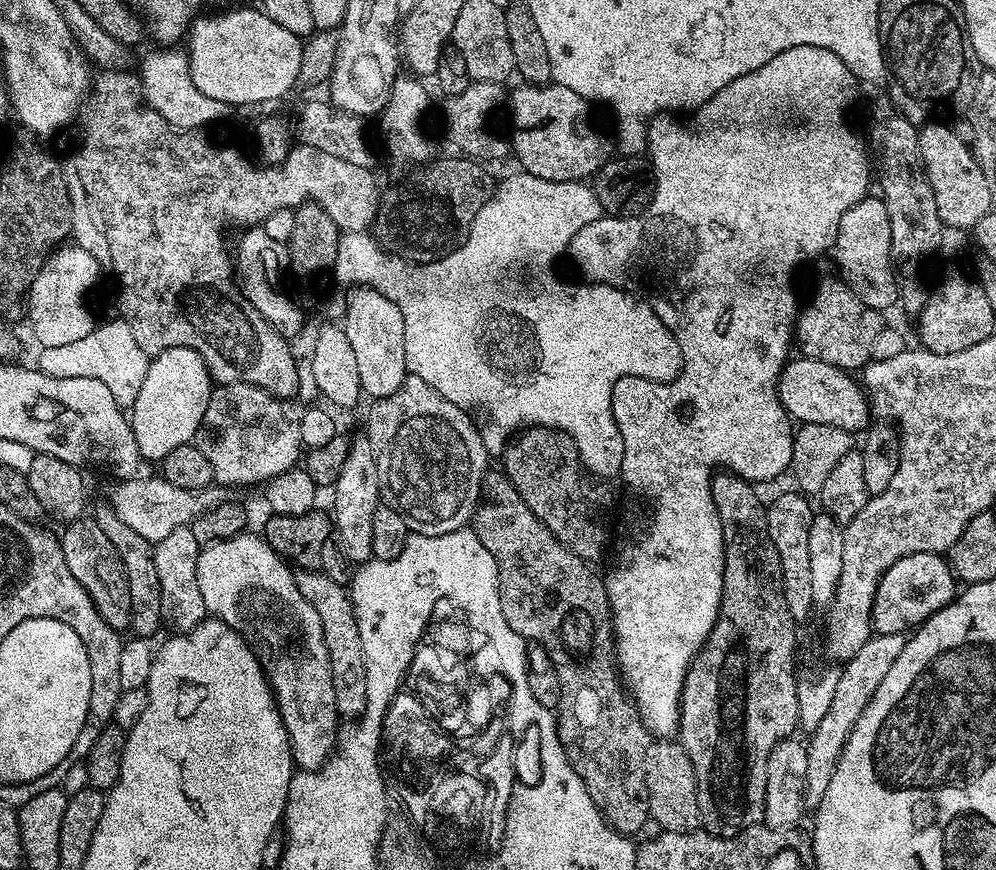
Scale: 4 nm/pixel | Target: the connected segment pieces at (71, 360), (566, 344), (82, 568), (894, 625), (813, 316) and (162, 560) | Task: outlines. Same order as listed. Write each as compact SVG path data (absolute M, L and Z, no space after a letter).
M113 318L109 324L97 323L86 338L78 338L78 342L70 342L67 346L40 348L38 368L46 375L54 378L94 378L104 382L122 409L131 409L138 398L138 390L142 390L142 378L146 378L146 370L150 357L134 342L134 334L130 331L128 321Z
M521 171L520 176L512 176L509 180L504 180L495 185L494 191L491 197L486 202L486 206L482 206L482 210L478 210L478 218L474 218L474 226L470 226L470 234L466 238L466 242L458 250L454 250L448 256L443 256L441 260L435 260L429 264L410 264L410 270L414 272L384 272L384 288L388 288L390 292L385 294L386 298L390 302L397 304L399 310L402 312L402 319L405 323L405 366L407 371L413 376L422 378L422 382L426 382L430 386L434 386L434 390L438 390L438 394L442 394L442 398L446 398L450 402L454 402L460 408L465 410L473 410L477 408L480 412L485 412L488 415L488 425L482 428L482 435L484 438L484 445L489 454L496 454L501 451L508 444L510 437L513 434L519 433L523 429L528 428L547 428L555 429L558 432L572 432L573 438L581 438L580 448L582 449L581 454L594 454L594 446L590 437L588 437L588 416L592 416L592 420L604 420L604 417L610 413L610 405L612 403L612 390L617 387L625 378L629 376L641 376L647 380L662 380L669 381L680 374L680 347L678 342L674 338L674 334L668 331L666 327L660 321L660 313L655 307L647 308L643 304L643 299L637 298L635 295L627 292L619 292L617 288L611 288L605 284L594 284L591 282L579 282L580 284L563 284L562 281L556 277L556 272L552 267L556 264L556 259L559 258L560 252L562 256L562 246L567 246L569 242L574 238L574 234L578 234L578 230L582 230L584 226L595 220L599 220L602 211L601 206L598 202L598 198L595 196L593 189L589 187L587 183L579 180L571 180L570 182L550 182L546 178L534 178L530 173Z
M83 516L69 521L65 528L64 534L60 536L60 541L67 569L90 594L99 613L102 614L103 620L108 625L119 632L129 629L131 627L132 599L125 566L123 566L121 558L116 555L114 544L102 532L102 528L92 516Z
M919 552L903 556L878 582L878 590L872 607L872 631L877 636L882 634L911 633L929 620L935 612L942 610L958 595L958 581L956 573L952 571L951 563L939 552Z
M839 278L820 280L812 292L812 301L799 309L794 340L800 344L799 355L809 360L830 362L830 366L845 370L856 370L872 360L874 338L878 330L886 326L881 313L875 308L866 306Z
M190 526L173 530L167 538L155 541L153 560L161 590L161 618L169 633L189 632L206 619L202 590L198 590L198 554L201 547Z

